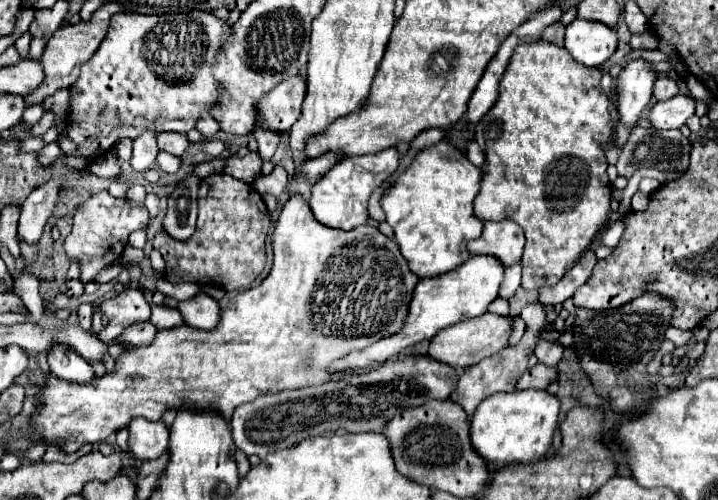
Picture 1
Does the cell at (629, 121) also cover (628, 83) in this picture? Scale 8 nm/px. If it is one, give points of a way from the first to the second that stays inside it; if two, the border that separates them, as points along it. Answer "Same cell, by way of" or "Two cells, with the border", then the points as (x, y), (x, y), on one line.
Same cell, by way of (626, 102)

